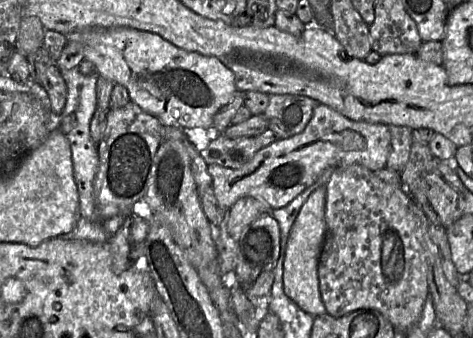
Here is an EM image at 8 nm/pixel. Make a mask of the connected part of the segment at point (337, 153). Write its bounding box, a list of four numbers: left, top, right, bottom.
[207,104,391,211]

